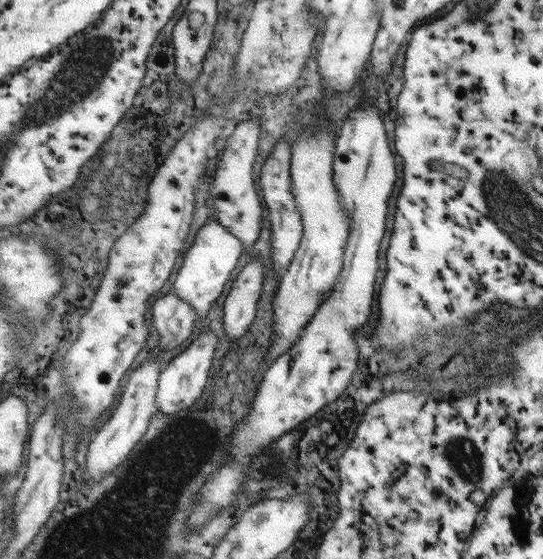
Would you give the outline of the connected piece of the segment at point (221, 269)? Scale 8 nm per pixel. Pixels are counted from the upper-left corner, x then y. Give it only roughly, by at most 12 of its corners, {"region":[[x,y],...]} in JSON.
{"region":[[211,215],[174,283],[199,319],[225,289],[243,243]]}

